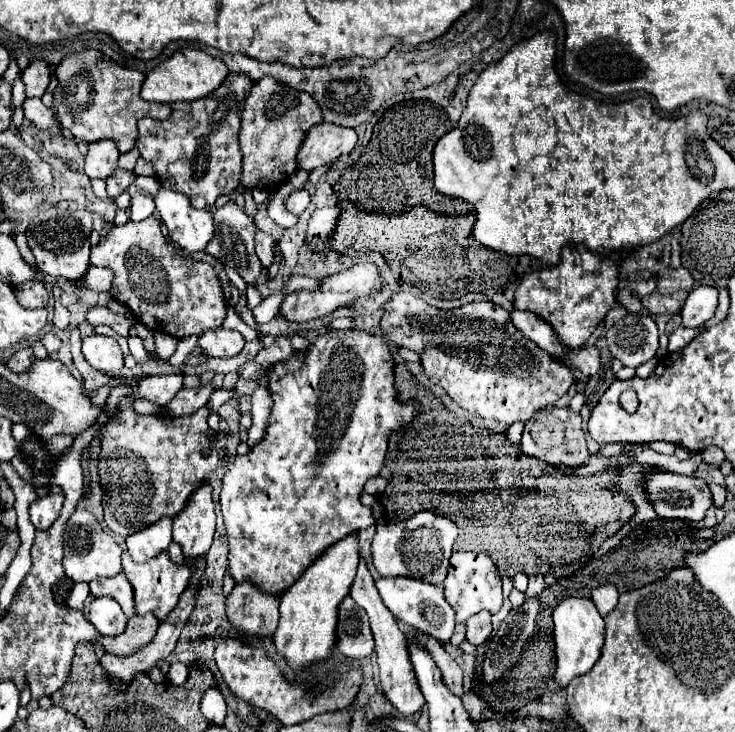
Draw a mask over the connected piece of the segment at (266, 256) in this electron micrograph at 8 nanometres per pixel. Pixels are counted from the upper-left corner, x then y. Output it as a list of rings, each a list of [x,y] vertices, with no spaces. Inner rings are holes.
[[[263,230],[255,232],[255,252],[257,252],[261,264],[265,268],[269,268],[273,262],[273,238]]]

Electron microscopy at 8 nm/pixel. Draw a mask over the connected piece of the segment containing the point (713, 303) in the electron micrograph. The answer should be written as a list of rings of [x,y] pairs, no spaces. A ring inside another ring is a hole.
[[[699,286],[697,290],[689,292],[685,300],[685,306],[681,310],[683,326],[689,326],[689,328],[701,326],[713,318],[715,310],[717,310],[717,288]]]

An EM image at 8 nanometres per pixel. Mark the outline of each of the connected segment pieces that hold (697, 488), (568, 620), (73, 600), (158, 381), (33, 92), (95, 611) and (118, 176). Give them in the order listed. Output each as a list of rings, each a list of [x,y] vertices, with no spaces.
[[[653,470],[647,474],[645,480],[645,490],[651,498],[651,504],[655,506],[655,512],[661,518],[679,518],[679,520],[689,520],[689,522],[699,522],[703,520],[705,512],[713,506],[713,496],[709,486],[693,476],[683,476],[667,470]]]
[[[587,598],[563,600],[553,612],[553,622],[555,622],[555,646],[557,646],[555,680],[561,688],[565,688],[575,676],[589,672],[593,664],[599,660],[605,640],[605,622],[599,610],[595,608],[593,600]]]
[[[75,584],[67,596],[67,606],[71,606],[71,610],[85,610],[85,600],[89,596],[89,584]]]
[[[171,374],[171,376],[145,376],[139,382],[139,388],[135,392],[137,398],[145,398],[157,406],[169,404],[175,394],[183,386],[183,376],[181,374]]]
[[[41,58],[31,60],[31,64],[23,70],[23,82],[27,88],[27,96],[31,98],[41,98],[43,92],[49,86],[49,64]]]
[[[95,598],[89,608],[89,622],[101,636],[119,636],[127,626],[127,616],[111,598]]]
[[[115,168],[115,172],[105,182],[107,182],[107,194],[111,198],[117,198],[121,192],[125,192],[135,182],[135,174],[121,170],[121,168]]]

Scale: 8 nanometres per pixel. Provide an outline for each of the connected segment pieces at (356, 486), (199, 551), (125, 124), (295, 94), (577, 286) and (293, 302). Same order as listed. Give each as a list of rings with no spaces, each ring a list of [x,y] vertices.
[[[329,330],[319,334],[307,350],[299,350],[287,362],[269,368],[267,388],[273,406],[265,436],[249,454],[235,458],[223,476],[219,500],[229,538],[229,572],[235,582],[249,578],[261,590],[281,594],[331,544],[349,532],[375,524],[371,510],[359,500],[363,486],[369,478],[379,476],[389,438],[423,414],[417,400],[399,402],[393,366],[391,348],[383,336]]]
[[[203,482],[187,500],[187,508],[173,518],[173,540],[181,544],[187,558],[199,558],[209,552],[215,534],[213,508],[211,484]]]
[[[83,50],[65,56],[55,74],[59,86],[53,94],[53,110],[61,128],[77,140],[113,140],[119,152],[129,152],[137,140],[137,122],[147,116],[149,102],[141,98],[145,76],[135,68],[123,68],[99,50]]]
[[[271,76],[257,80],[245,100],[241,112],[239,146],[243,154],[241,184],[247,188],[271,190],[285,182],[297,170],[297,150],[307,130],[323,120],[321,108],[311,94],[299,92],[285,84],[279,84]]]
[[[583,244],[579,246],[571,246],[572,253],[567,250],[567,246],[563,248],[561,252],[561,262],[557,266],[551,266],[551,268],[543,268],[543,270],[533,270],[529,274],[525,274],[523,282],[519,284],[519,288],[515,290],[515,300],[513,300],[513,306],[515,310],[527,310],[527,312],[533,312],[537,314],[541,320],[545,320],[547,324],[551,324],[553,332],[557,332],[557,338],[559,342],[565,344],[565,348],[579,348],[587,342],[587,338],[595,332],[595,328],[603,322],[605,314],[611,310],[611,308],[617,308],[617,286],[619,286],[619,266],[621,266],[621,260],[623,256],[629,256],[631,254],[631,248],[623,248],[623,250],[617,250],[609,256],[601,256],[591,252],[589,248],[585,248]]]
[[[355,264],[351,268],[345,268],[343,272],[337,272],[333,276],[325,276],[323,278],[323,294],[311,294],[307,290],[301,292],[293,292],[289,294],[281,306],[279,306],[279,314],[289,320],[289,322],[311,322],[311,320],[325,320],[329,314],[333,314],[339,308],[347,308],[351,306],[355,300],[361,298],[369,298],[371,294],[381,290],[381,272],[375,264]]]

